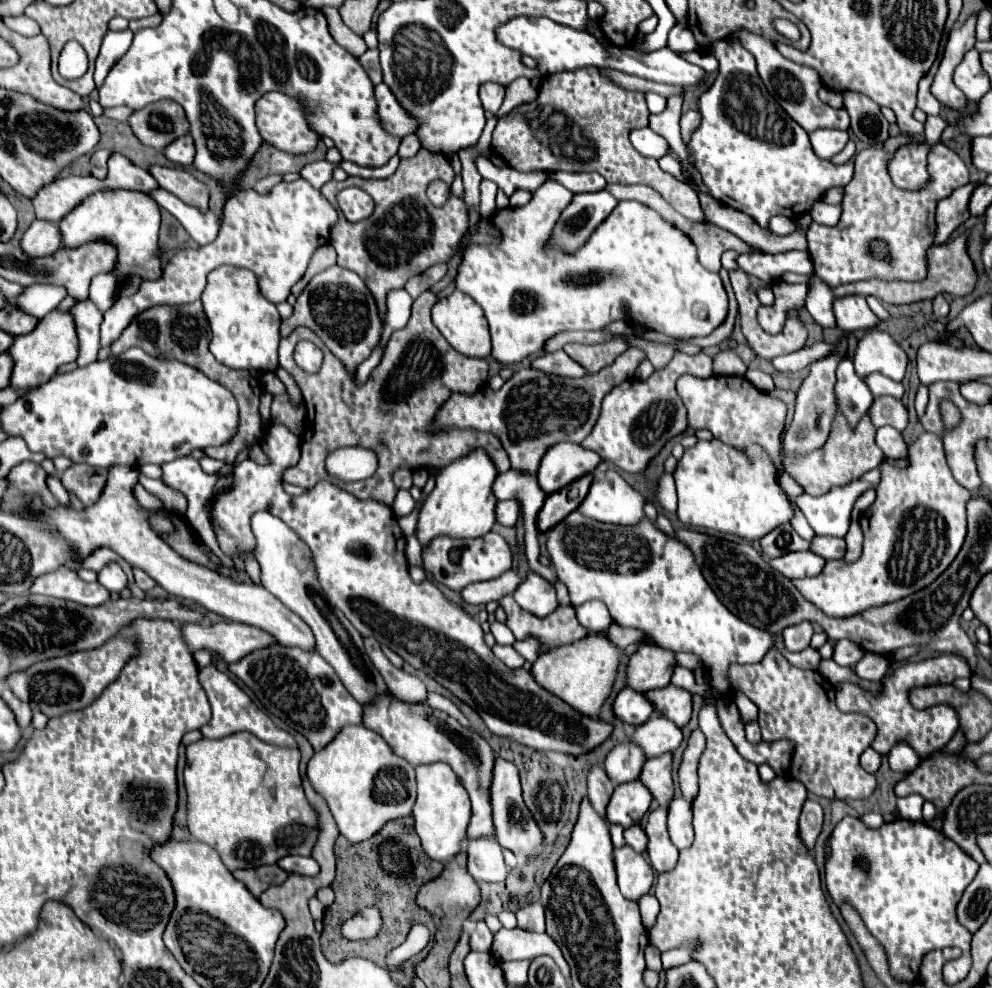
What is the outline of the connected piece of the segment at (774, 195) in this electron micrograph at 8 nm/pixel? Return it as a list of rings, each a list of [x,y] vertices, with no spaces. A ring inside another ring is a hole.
[[[730,38],[715,42],[714,48],[709,48],[709,52],[720,62],[720,74],[710,86],[710,90],[700,96],[702,124],[692,134],[690,148],[696,158],[696,168],[702,174],[702,182],[716,200],[724,200],[726,206],[746,212],[762,228],[768,228],[768,220],[772,216],[782,214],[790,218],[800,218],[802,214],[810,212],[814,202],[820,200],[828,188],[846,186],[852,180],[852,162],[834,166],[830,160],[818,158],[814,154],[808,140],[808,132],[802,128],[796,130],[796,126],[792,126],[796,122],[792,122],[790,116],[780,108],[780,104],[766,92],[756,72],[754,56],[738,40]]]

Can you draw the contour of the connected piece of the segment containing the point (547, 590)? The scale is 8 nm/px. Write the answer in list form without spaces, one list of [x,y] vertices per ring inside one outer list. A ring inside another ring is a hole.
[[[528,572],[524,582],[516,588],[514,600],[534,616],[546,616],[558,608],[554,586],[536,572]]]

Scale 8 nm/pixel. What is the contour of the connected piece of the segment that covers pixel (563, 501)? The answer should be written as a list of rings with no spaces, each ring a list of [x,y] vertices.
[[[582,476],[574,482],[570,482],[566,488],[550,494],[538,514],[538,524],[536,528],[540,532],[548,532],[550,528],[554,528],[560,520],[564,520],[570,512],[574,512],[580,502],[584,500],[586,496],[586,490],[590,488],[590,482],[592,482],[592,476]]]

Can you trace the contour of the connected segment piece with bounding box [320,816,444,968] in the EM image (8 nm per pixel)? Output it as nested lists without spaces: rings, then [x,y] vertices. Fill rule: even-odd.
[[[398,818],[386,824],[378,836],[372,836],[366,840],[366,844],[350,844],[344,836],[338,836],[336,846],[336,878],[332,882],[332,890],[336,892],[334,904],[324,912],[324,930],[320,936],[322,952],[328,962],[340,964],[342,960],[350,956],[366,958],[380,968],[386,968],[386,956],[390,950],[400,946],[410,930],[412,924],[424,924],[434,932],[432,918],[428,918],[428,912],[416,906],[416,894],[424,886],[424,882],[434,880],[442,872],[442,864],[434,860],[426,860],[422,856],[422,846],[418,844],[418,836],[414,832],[414,818]],[[350,892],[382,892],[378,906],[382,910],[384,926],[372,940],[358,940],[350,942],[340,936],[340,926],[346,918],[350,918]]]

